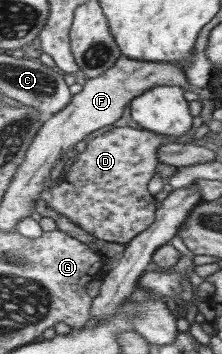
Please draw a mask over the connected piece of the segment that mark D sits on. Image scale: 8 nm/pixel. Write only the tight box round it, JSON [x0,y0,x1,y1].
[40,126,169,244]

